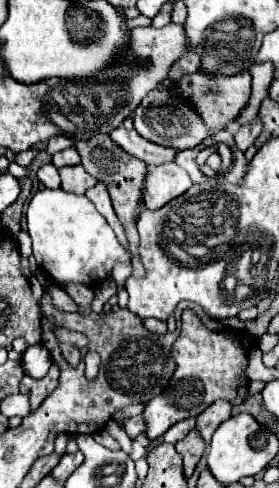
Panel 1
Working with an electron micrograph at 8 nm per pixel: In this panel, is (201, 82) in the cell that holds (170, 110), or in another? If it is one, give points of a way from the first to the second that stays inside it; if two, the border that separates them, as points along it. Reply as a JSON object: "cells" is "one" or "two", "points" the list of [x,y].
{"cells":"two","points":[[159,88],[170,92],[177,99],[184,100],[190,107],[193,107],[212,134]]}

